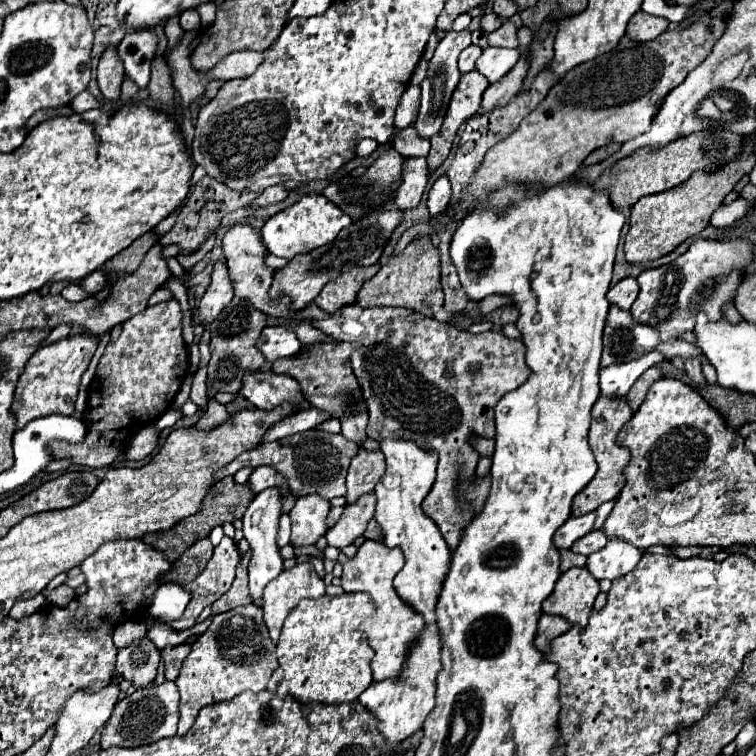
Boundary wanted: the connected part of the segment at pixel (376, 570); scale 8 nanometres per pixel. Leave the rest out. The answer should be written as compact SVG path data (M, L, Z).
M366 540L354 558L344 558L342 560L344 572L342 572L342 588L344 592L364 592L372 598L376 612L372 618L366 622L366 636L370 648L376 652L370 666L374 680L388 680L388 678L398 678L410 648L416 644L420 634L426 628L426 622L420 618L420 614L410 608L394 590L392 580L398 574L398 570L404 566L404 556L402 550L390 548L384 542L376 540Z

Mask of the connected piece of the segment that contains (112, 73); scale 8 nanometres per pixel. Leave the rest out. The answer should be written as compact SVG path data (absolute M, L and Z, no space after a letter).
M108 48L98 64L98 86L108 102L116 102L120 96L120 86L124 80L124 68L122 62L116 56L114 48Z

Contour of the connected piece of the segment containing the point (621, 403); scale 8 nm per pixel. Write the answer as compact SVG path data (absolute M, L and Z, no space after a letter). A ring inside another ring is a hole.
M598 398L594 408L592 408L592 426L590 426L590 432L588 432L588 442L590 442L590 448L596 456L596 462L598 462L598 472L596 476L592 478L592 482L580 492L576 494L574 502L572 502L572 514L574 516L582 516L586 512L594 512L600 504L608 502L608 500L614 500L618 496L618 492L622 490L624 486L624 468L630 460L630 454L626 448L620 448L616 446L616 434L620 432L620 428L632 418L632 410L630 406L626 404L624 398Z

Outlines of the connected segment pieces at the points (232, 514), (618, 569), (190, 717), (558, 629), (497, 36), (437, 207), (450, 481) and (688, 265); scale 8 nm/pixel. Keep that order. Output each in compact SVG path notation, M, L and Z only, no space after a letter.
M232 476L222 478L222 480L218 480L218 482L210 488L210 494L206 494L206 498L202 500L202 510L198 510L196 514L184 518L182 522L178 522L178 524L172 526L170 530L146 534L142 540L144 540L148 546L152 546L152 548L160 550L162 554L166 554L166 560L168 560L168 562L174 562L174 560L182 554L182 550L186 550L188 546L192 546L196 540L206 538L214 526L240 520L242 514L246 512L246 506L252 502L252 498L254 498L254 492L250 490L248 484L234 484L234 478L232 478Z
M612 538L602 550L588 556L588 570L596 580L602 580L602 578L614 580L630 572L638 564L640 556L642 556L642 550L618 538Z
M254 604L238 606L228 612L216 614L204 634L192 644L190 654L182 662L182 670L174 680L180 690L180 722L178 736L186 734L194 724L200 708L252 690L260 692L266 688L272 672L278 668L274 644L268 636L266 624L262 622L262 610Z
M542 614L538 620L538 634L534 640L534 646L540 652L546 652L550 646L550 640L554 640L556 636L564 634L566 630L570 630L570 624L560 618L560 616L550 616L550 614Z
M504 22L498 30L488 34L488 44L490 46L504 46L504 48L516 48L516 26L512 22Z
M442 174L442 176L438 176L438 180L432 184L432 188L428 192L428 202L426 204L428 204L430 214L434 216L434 214L440 214L442 210L446 210L446 206L450 204L450 196L452 196L452 192L450 192L448 176Z
M312 302L306 306L306 310L298 314L302 318L312 320L314 326L320 328L322 332L338 340L358 344L358 350L352 352L350 364L360 382L362 396L368 404L368 414L370 414L368 438L376 442L382 442L386 438L414 440L418 446L422 446L422 450L430 450L438 454L436 482L430 494L424 498L422 508L436 522L444 540L454 550L462 530L474 518L472 504L462 502L460 490L458 490L464 478L474 476L474 470L480 458L478 452L470 446L468 438L470 434L476 434L482 438L494 438L494 404L506 392L522 386L530 378L532 370L526 366L524 344L520 340L510 340L500 332L470 334L458 328L452 328L444 322L438 322L436 318L414 316L410 310L402 310L402 308L360 308L352 304L342 308L336 314L328 314Z
M698 238L674 262L660 268L642 270L636 278L640 284L640 294L630 308L630 314L636 322L656 328L662 340L680 338L684 332L692 332L698 312L704 312L710 322L720 322L724 318L722 308L734 300L734 294L744 280L744 266L752 260L754 244L746 238Z

